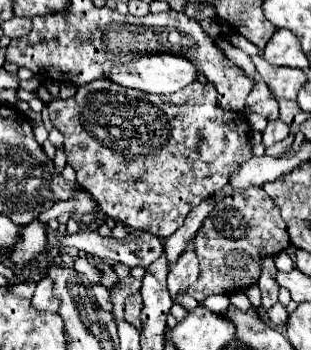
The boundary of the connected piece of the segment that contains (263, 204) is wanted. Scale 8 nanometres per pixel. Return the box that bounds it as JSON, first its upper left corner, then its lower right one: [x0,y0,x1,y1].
[188,187,290,303]

